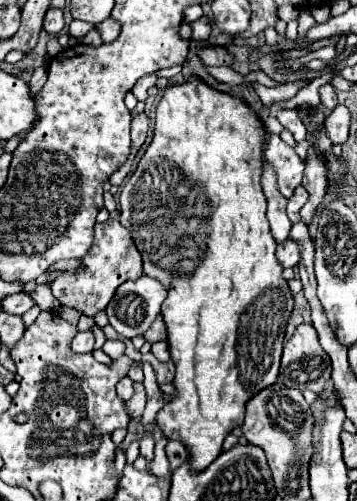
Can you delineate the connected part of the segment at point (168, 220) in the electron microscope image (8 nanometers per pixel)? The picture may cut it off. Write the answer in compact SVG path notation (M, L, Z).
M191 78L185 84L173 84L165 90L159 106L157 106L157 116L155 116L155 134L153 142L145 150L135 174L129 178L129 182L123 186L121 196L119 196L119 206L121 206L121 224L131 232L137 250L143 256L143 268L145 274L159 280L169 296L163 302L163 320L167 326L167 346L171 360L175 364L175 394L173 398L157 412L157 426L165 434L167 440L179 440L181 444L187 446L189 458L187 462L191 464L193 472L203 472L221 452L223 452L223 440L225 436L243 424L245 416L245 404L263 388L269 388L277 382L279 374L279 360L281 360L281 348L285 340L285 324L291 316L293 310L293 296L287 288L287 280L283 280L279 268L279 262L275 260L275 240L269 232L269 224L265 218L265 196L261 192L261 172L263 172L263 162L261 162L261 140L263 140L263 124L257 118L255 110L243 104L239 98L231 94L223 94L201 82L199 78Z

